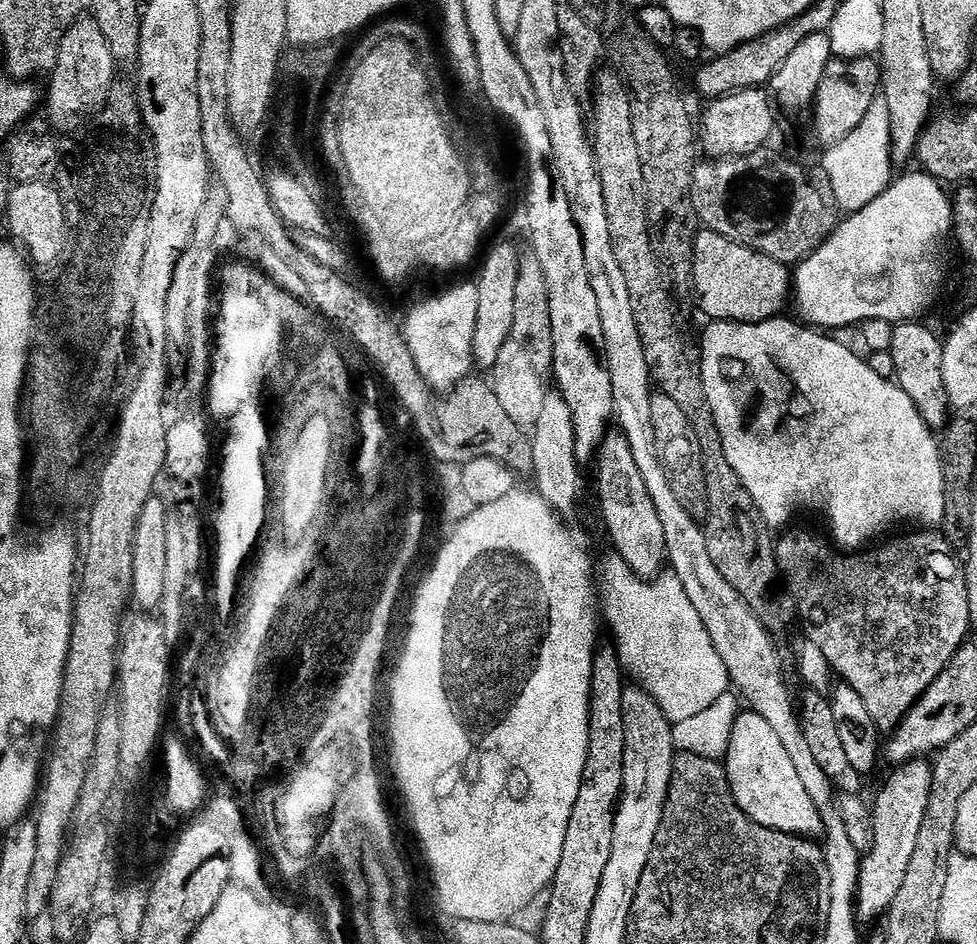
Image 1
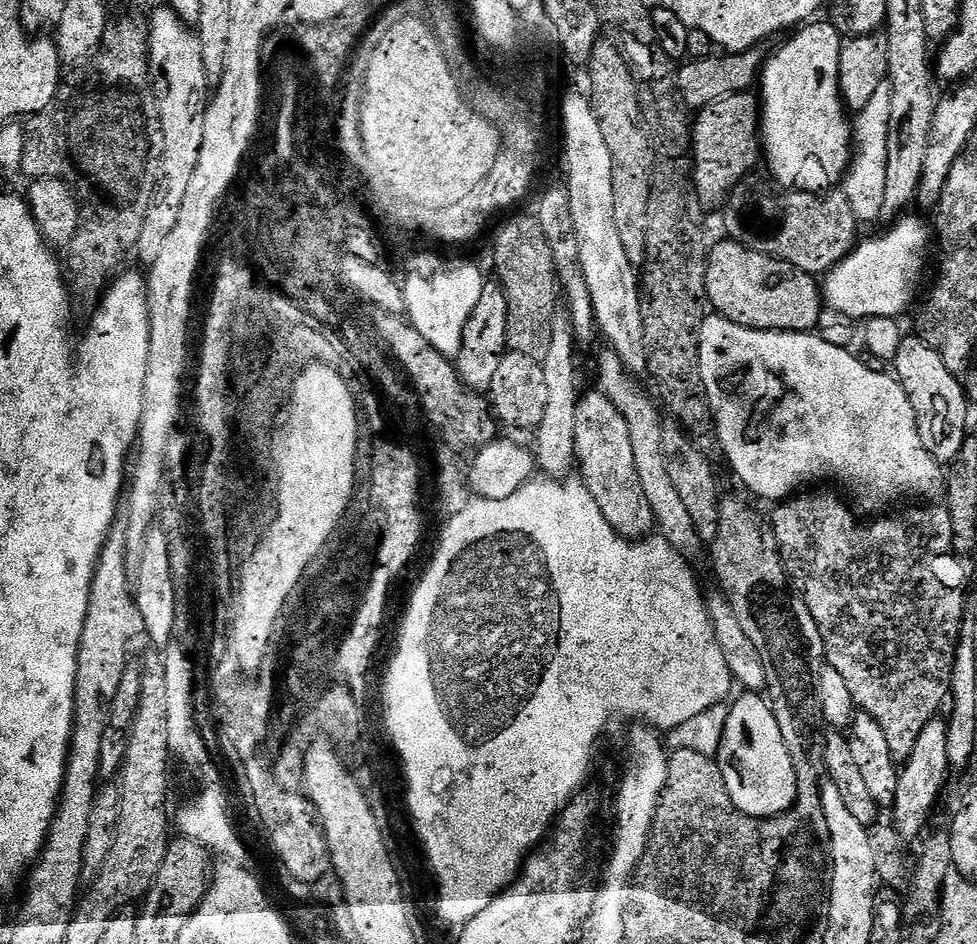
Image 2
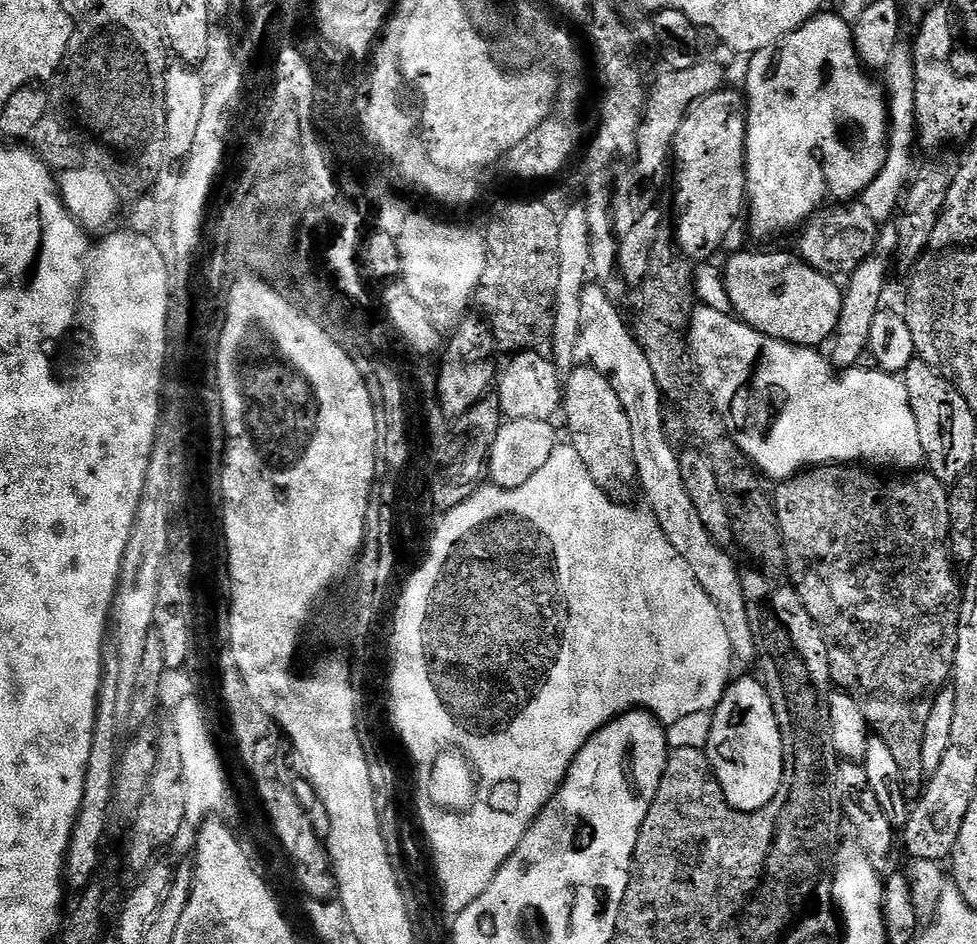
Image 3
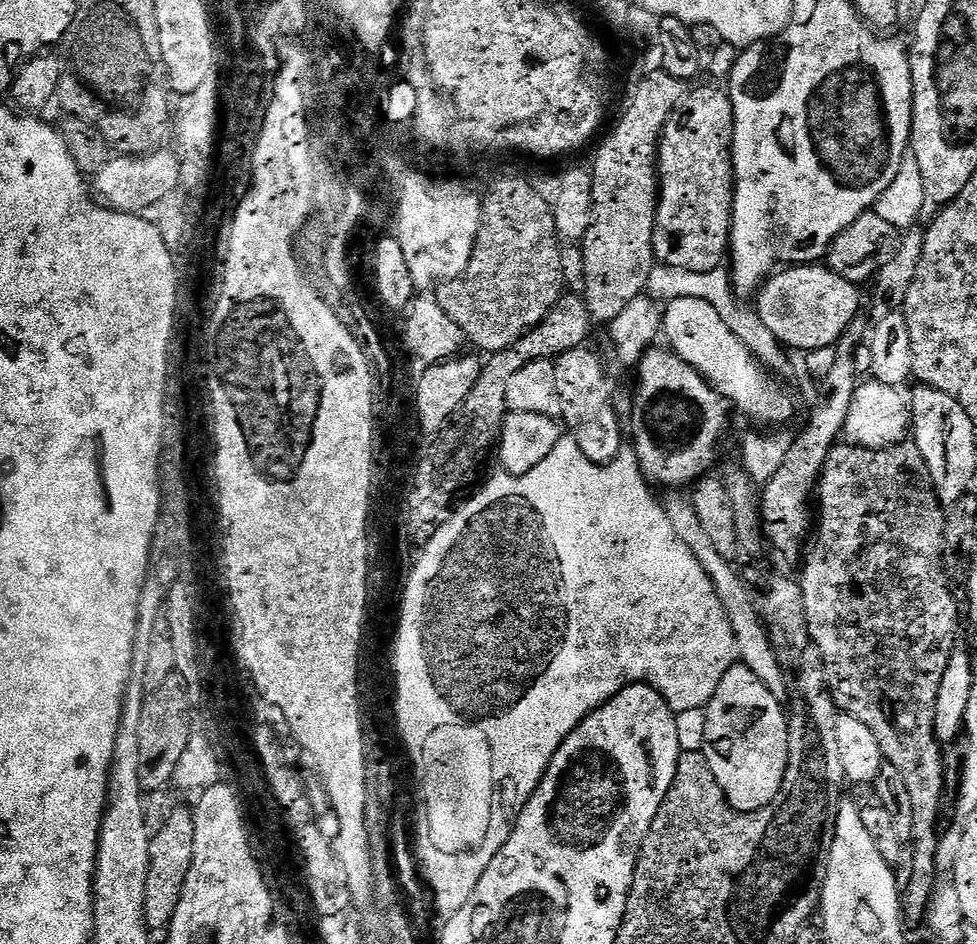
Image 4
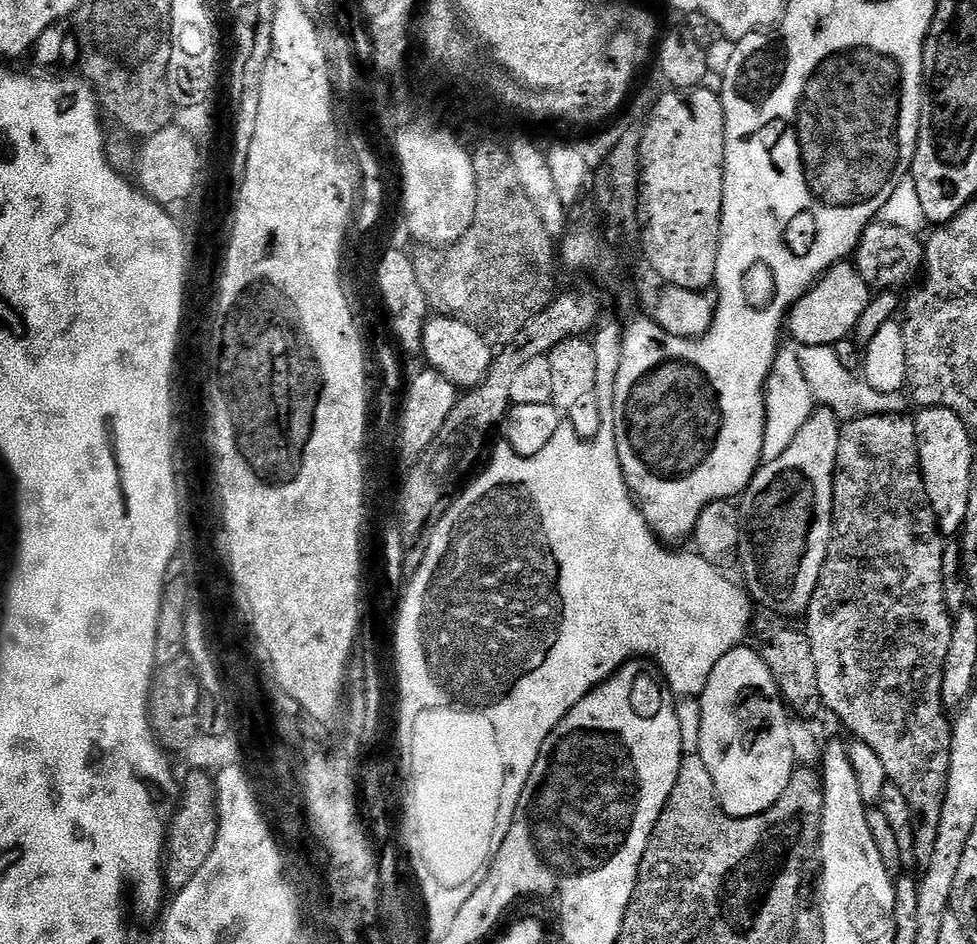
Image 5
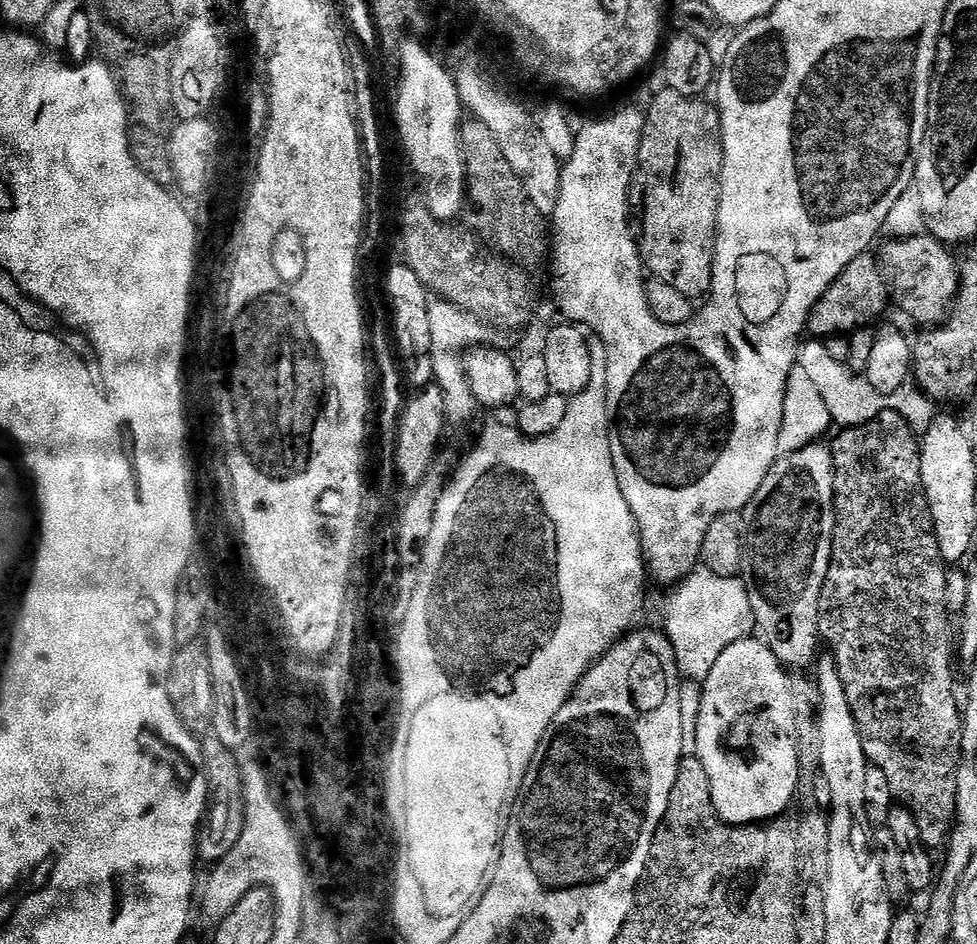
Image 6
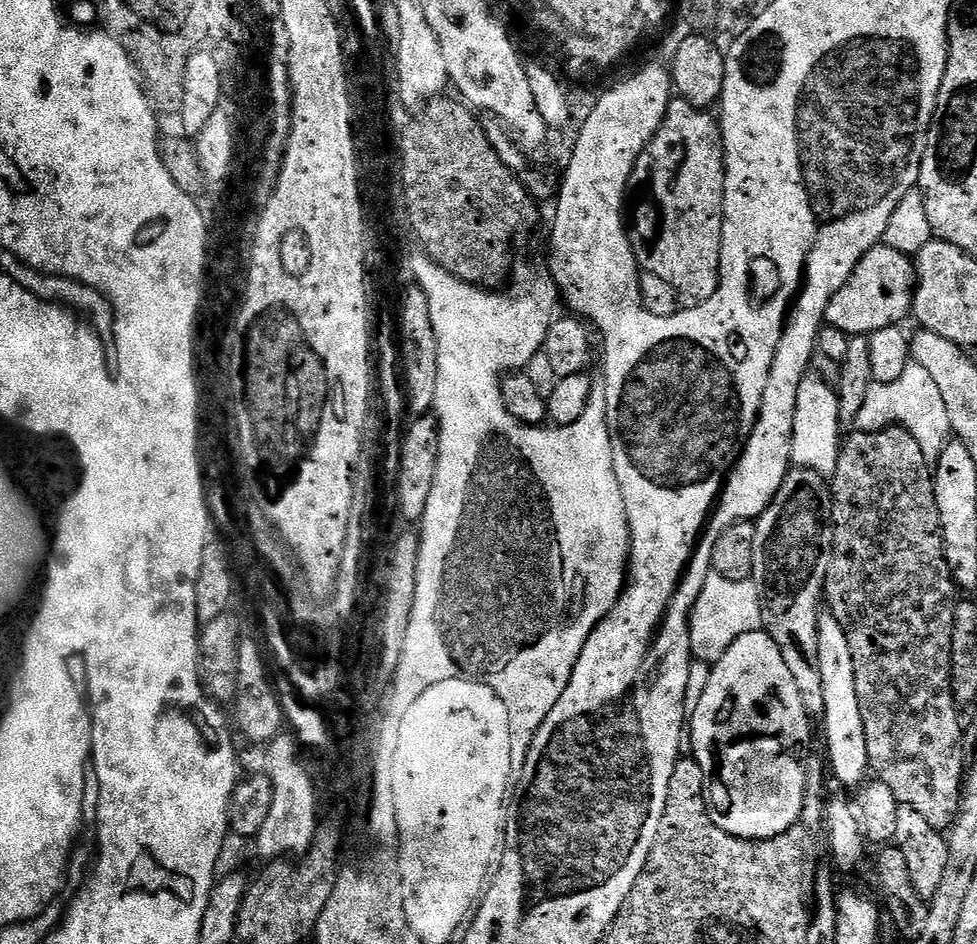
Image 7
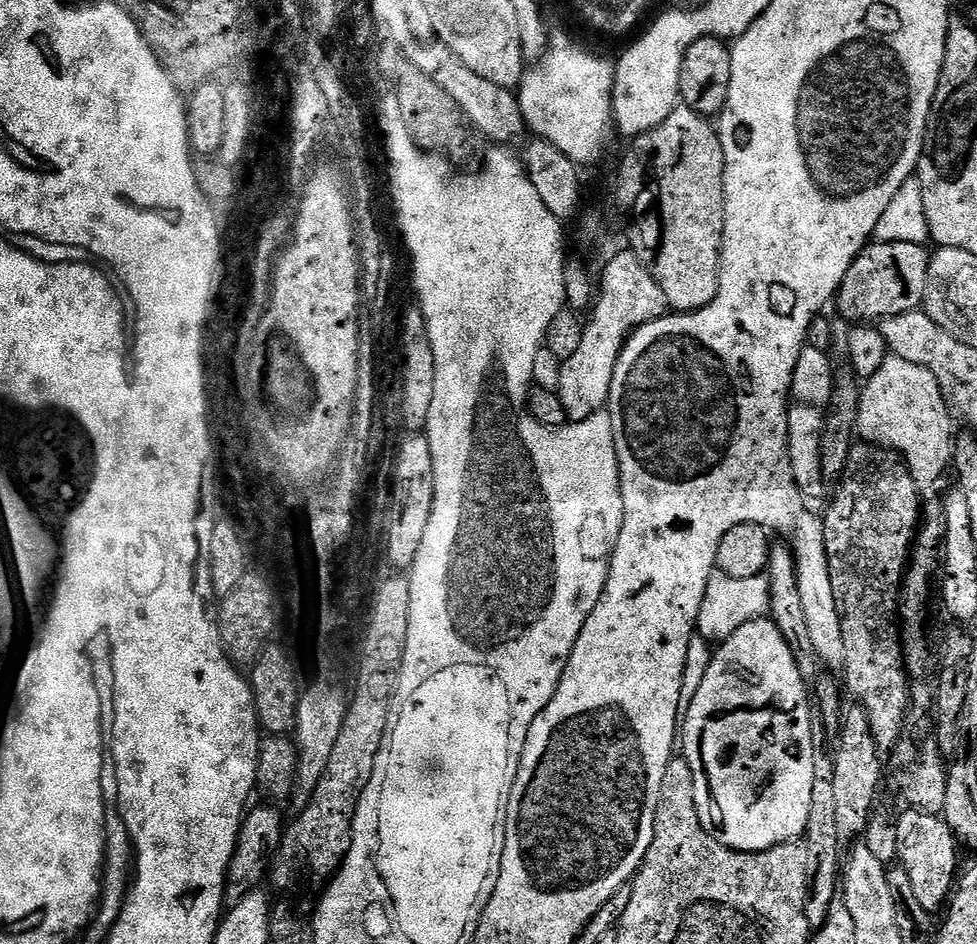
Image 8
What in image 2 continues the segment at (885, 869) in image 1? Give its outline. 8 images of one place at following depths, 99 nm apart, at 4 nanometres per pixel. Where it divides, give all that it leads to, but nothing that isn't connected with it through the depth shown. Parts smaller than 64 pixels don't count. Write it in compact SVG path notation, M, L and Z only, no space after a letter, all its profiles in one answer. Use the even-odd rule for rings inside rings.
M937 718L929 722L926 730L918 734L918 743L914 746L914 754L903 761L898 778L898 794L894 794L894 802L890 809L891 823L895 825L898 834L904 841L912 839L928 824L928 818L936 806L936 799L944 788L944 782L950 775L948 759L946 758L946 730L948 721Z

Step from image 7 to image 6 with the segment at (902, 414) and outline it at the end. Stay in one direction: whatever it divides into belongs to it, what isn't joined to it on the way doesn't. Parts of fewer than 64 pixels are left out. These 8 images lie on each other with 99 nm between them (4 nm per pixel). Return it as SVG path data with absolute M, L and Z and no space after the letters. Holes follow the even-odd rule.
M816 338L809 339L809 341L809 344L808 341L801 343L798 349L798 365L810 374L811 381L818 386L818 391L825 399L829 413L837 425L840 423L840 426L844 428L853 428L855 424L864 424L882 411L891 410L901 412L913 429L922 434L936 419L937 405L915 387L905 386L899 388L897 392L885 394L873 390L868 385L867 379L854 378L853 373L847 367L836 366L831 369L833 372L824 372L824 364L826 365L825 345Z

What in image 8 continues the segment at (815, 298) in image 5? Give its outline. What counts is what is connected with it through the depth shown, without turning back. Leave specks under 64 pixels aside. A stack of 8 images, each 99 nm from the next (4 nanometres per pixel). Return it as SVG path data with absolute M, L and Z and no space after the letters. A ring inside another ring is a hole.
M879 242L869 243L868 247L863 248L860 253L854 258L854 262L850 266L850 270L846 270L846 278L840 284L840 291L835 297L834 304L840 307L840 312L846 319L852 320L848 322L879 322L897 316L898 314L906 314L907 312L917 311L924 303L924 295L928 289L928 261L930 252L923 244L915 244L914 242Z

